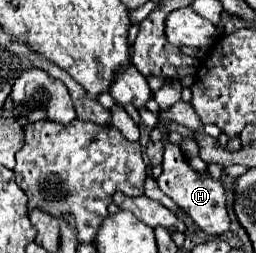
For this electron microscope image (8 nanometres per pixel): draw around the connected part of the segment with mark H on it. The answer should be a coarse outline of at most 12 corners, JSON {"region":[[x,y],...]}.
{"region":[[167,119],[157,183],[209,237],[229,225],[227,187],[195,171]]}

